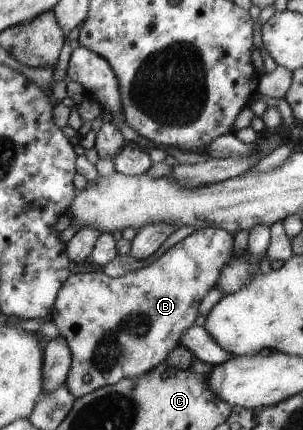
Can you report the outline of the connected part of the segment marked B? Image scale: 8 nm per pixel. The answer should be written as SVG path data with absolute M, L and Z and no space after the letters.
M201 228L136 272L128 272L121 277L109 277L101 272L72 274L61 288L54 304L54 312L48 320L56 324L73 354L66 384L76 398L90 394L97 388L113 385L125 377L145 375L165 362L169 352L180 345L185 330L195 324L202 298L210 288L217 286L221 268L229 263L234 252L233 237L234 234L224 229Z

